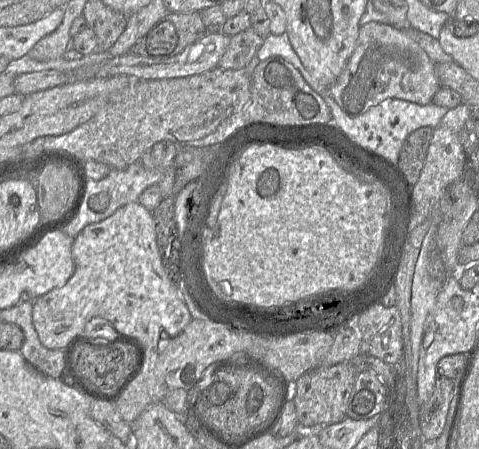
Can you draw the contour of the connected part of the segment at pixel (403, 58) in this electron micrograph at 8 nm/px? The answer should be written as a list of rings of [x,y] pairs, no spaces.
[[[369,22],[359,27],[354,51],[329,93],[347,115],[356,117],[386,99],[430,104],[440,88],[435,64],[406,31]]]

